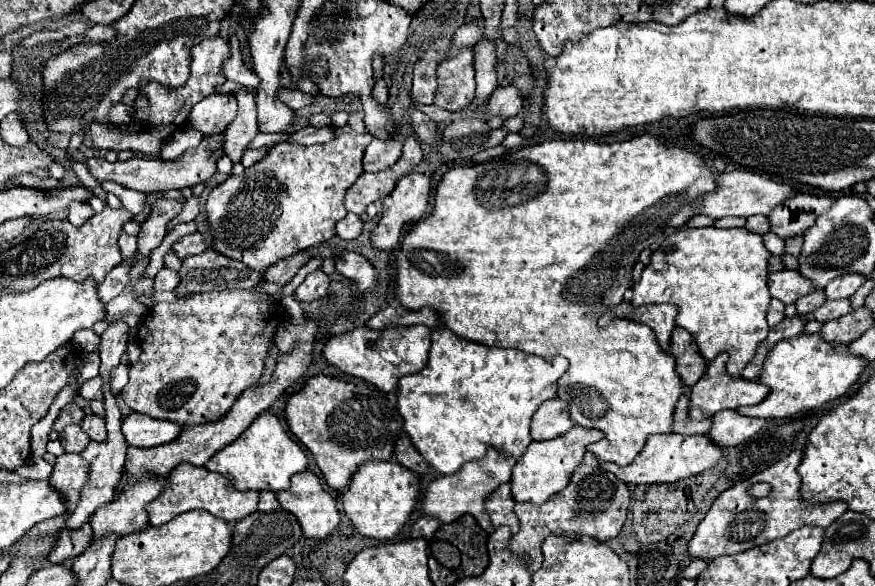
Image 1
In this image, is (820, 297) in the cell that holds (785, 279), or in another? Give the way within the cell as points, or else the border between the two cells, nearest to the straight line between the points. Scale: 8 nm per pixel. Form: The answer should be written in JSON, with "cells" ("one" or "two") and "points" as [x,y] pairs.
{"cells":"two","points":[[795,304],[802,296],[806,296],[806,294],[811,294],[812,292],[815,292],[819,289]]}

